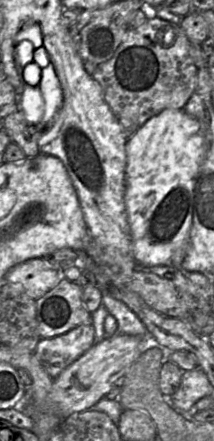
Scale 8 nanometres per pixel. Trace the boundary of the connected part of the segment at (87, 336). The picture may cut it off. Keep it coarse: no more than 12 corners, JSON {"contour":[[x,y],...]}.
{"contour":[[80,325],[40,338],[34,354],[54,380],[94,344]]}

